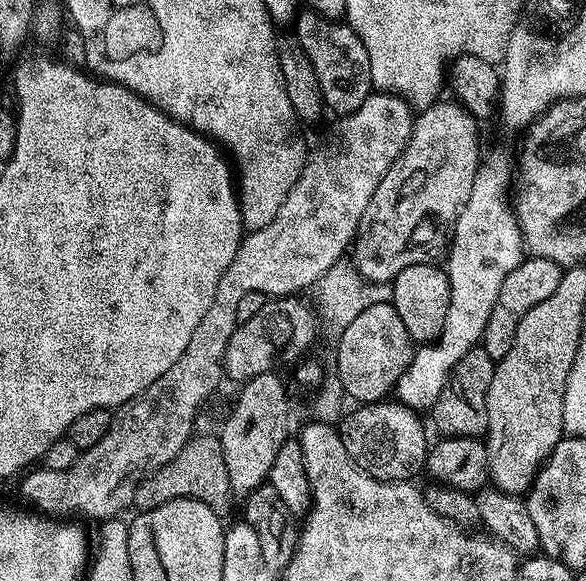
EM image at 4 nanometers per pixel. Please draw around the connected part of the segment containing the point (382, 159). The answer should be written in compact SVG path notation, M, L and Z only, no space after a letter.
M373 91L369 93L368 98L356 108L353 113L345 113L332 125L332 130L324 137L324 142L317 149L311 150L310 156L304 163L304 169L298 175L298 179L294 183L294 187L290 187L290 191L286 195L286 199L282 203L282 207L278 207L278 215L274 215L274 219L270 219L270 223L266 223L266 227L251 230L240 242L238 255L234 257L234 263L230 263L230 267L226 269L226 275L222 275L222 279L218 279L218 291L214 291L214 300L210 303L210 308L206 310L206 316L198 323L194 335L190 335L190 343L186 347L186 351L182 351L182 356L174 362L174 367L170 367L170 371L166 371L166 375L162 375L162 379L154 379L154 383L150 383L150 387L146 387L146 391L142 391L142 395L138 395L134 399L130 399L125 405L120 406L112 415L110 423L110 431L106 431L106 435L102 435L102 443L94 443L94 447L83 450L76 461L68 468L62 471L54 471L53 469L45 469L43 467L33 468L31 471L23 474L24 482L20 485L20 493L29 501L33 510L39 511L41 514L47 515L52 519L80 519L76 517L93 517L97 523L103 523L109 519L116 519L121 516L120 513L127 505L131 506L136 500L136 492L146 478L152 473L157 473L159 469L166 463L170 463L170 459L174 459L174 455L178 455L178 451L182 451L182 447L194 435L192 429L196 425L196 416L200 413L200 408L208 401L208 396L215 391L220 385L220 380L225 380L224 372L224 356L226 355L226 347L230 343L230 335L234 335L237 325L240 324L238 319L238 299L242 299L242 295L250 295L251 293L263 293L265 298L275 299L278 297L291 297L293 295L303 294L303 289L311 290L318 279L322 275L326 275L326 271L330 271L330 267L334 267L349 252L350 246L356 240L356 232L358 231L358 223L362 219L362 211L366 211L366 203L370 203L370 199L374 195L374 191L378 187L378 183L382 179L382 175L386 175L386 171L394 163L394 159L398 159L398 155L402 155L402 151L406 147L406 143L412 134L412 122L414 120L414 109L409 102L405 101L399 93L385 93L383 91Z

